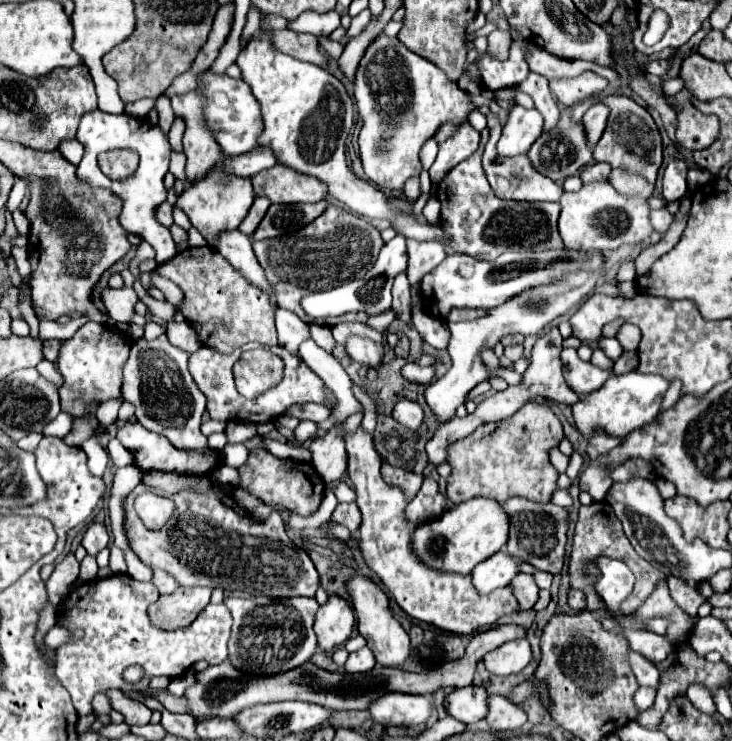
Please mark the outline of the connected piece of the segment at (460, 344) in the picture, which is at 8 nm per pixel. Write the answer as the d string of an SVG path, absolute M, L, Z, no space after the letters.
M572 276L570 280L562 280L562 284L536 288L534 292L524 292L522 296L516 296L514 300L510 300L510 304L502 304L502 308L488 310L486 318L468 320L468 322L450 322L448 326L452 332L452 340L448 346L448 354L452 358L452 368L442 378L428 384L424 390L424 398L430 406L430 410L434 412L436 422L444 424L444 422L452 420L456 416L456 408L466 402L468 392L476 384L480 384L482 380L488 378L484 366L482 366L482 358L480 358L482 348L492 348L504 334L512 334L512 332L518 332L524 336L538 334L550 322L554 322L556 318L570 312L582 296L592 292L596 278L598 276Z

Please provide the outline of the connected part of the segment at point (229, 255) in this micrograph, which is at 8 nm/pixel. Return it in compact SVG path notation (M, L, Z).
M224 230L218 234L218 240L214 242L214 248L236 268L240 270L248 280L252 280L258 288L264 288L274 304L272 298L272 288L268 280L264 278L264 272L254 256L252 250L252 238L242 234L240 230Z

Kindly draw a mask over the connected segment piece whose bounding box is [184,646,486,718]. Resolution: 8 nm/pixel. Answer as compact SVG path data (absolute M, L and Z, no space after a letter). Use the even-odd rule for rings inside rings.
M474 646L470 652L460 658L456 664L448 664L450 668L456 666L458 672L450 672L450 676L440 676L440 668L430 672L430 674L410 674L400 668L372 668L370 672L364 674L344 674L344 672L330 672L314 662L304 662L298 668L292 668L288 672L280 674L270 674L270 676L258 676L258 674L248 674L230 664L230 660L208 666L202 672L196 672L196 682L186 688L184 696L188 700L188 712L194 718L204 718L204 716L216 716L216 718L230 718L238 716L244 708L256 706L256 704L268 704L268 702L282 702L282 700L304 700L304 702L314 702L322 704L324 708L330 710L368 710L374 700L388 692L406 692L406 694L432 694L438 688L446 686L466 686L472 682L476 664L480 662L480 656L486 650L474 652Z

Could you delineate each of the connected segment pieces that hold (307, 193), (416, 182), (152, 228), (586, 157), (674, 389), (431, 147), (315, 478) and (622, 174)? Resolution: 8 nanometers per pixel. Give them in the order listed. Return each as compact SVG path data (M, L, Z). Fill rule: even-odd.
M276 164L270 170L262 170L252 176L256 196L268 196L274 204L298 204L320 202L328 196L328 186L314 176L296 172L284 164Z
M410 178L404 184L404 194L408 200L416 200L420 196L420 178Z
M94 110L82 118L82 124L78 128L76 138L84 144L84 158L76 170L78 182L86 184L90 190L106 188L106 190L114 192L116 196L120 196L124 200L124 208L120 214L120 224L124 226L124 230L130 234L138 234L146 242L150 242L156 250L158 264L164 264L166 260L174 258L176 256L176 242L172 240L168 228L162 226L154 216L156 206L166 200L164 174L168 172L170 154L172 154L172 146L168 142L168 136L162 132L162 128L148 124L146 118L134 118L128 114L116 116L116 114ZM110 150L134 150L140 156L140 166L138 166L136 174L132 178L128 178L126 182L112 182L110 178L106 178L102 174L96 158L100 152L110 152Z
M566 108L558 120L558 124L554 126L554 130L550 132L544 132L536 144L530 148L528 152L532 164L544 174L544 176L550 176L554 182L558 180L566 180L568 176L574 176L580 168L588 166L588 164L594 164L594 154L592 154L592 148L588 146L588 140L586 140L586 132L584 132L584 126L582 122L574 122L572 120L572 108Z
M674 380L674 384L670 384L670 388L668 388L666 396L664 396L662 410L666 410L666 408L674 406L674 404L680 400L680 396L682 396L682 382L680 382L680 380Z
M430 138L424 146L422 146L422 152L420 152L420 160L422 160L422 166L428 170L432 166L432 162L436 160L436 154L438 154L438 142L436 138Z
M264 448L250 450L248 460L238 468L238 476L240 476L240 488L258 496L264 504L282 504L290 512L304 518L312 516L324 498L324 482L310 462L278 460Z
M614 168L610 172L610 184L622 192L622 194L640 194L640 196L652 196L654 192L654 184L648 184L648 180L644 176L638 174L630 174L622 168Z

